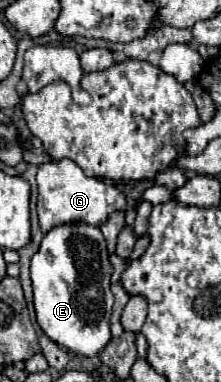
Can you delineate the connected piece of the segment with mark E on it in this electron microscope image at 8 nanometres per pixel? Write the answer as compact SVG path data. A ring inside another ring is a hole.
M60 225L42 239L30 265L36 321L44 335L76 357L96 357L110 343L112 265L100 229Z

